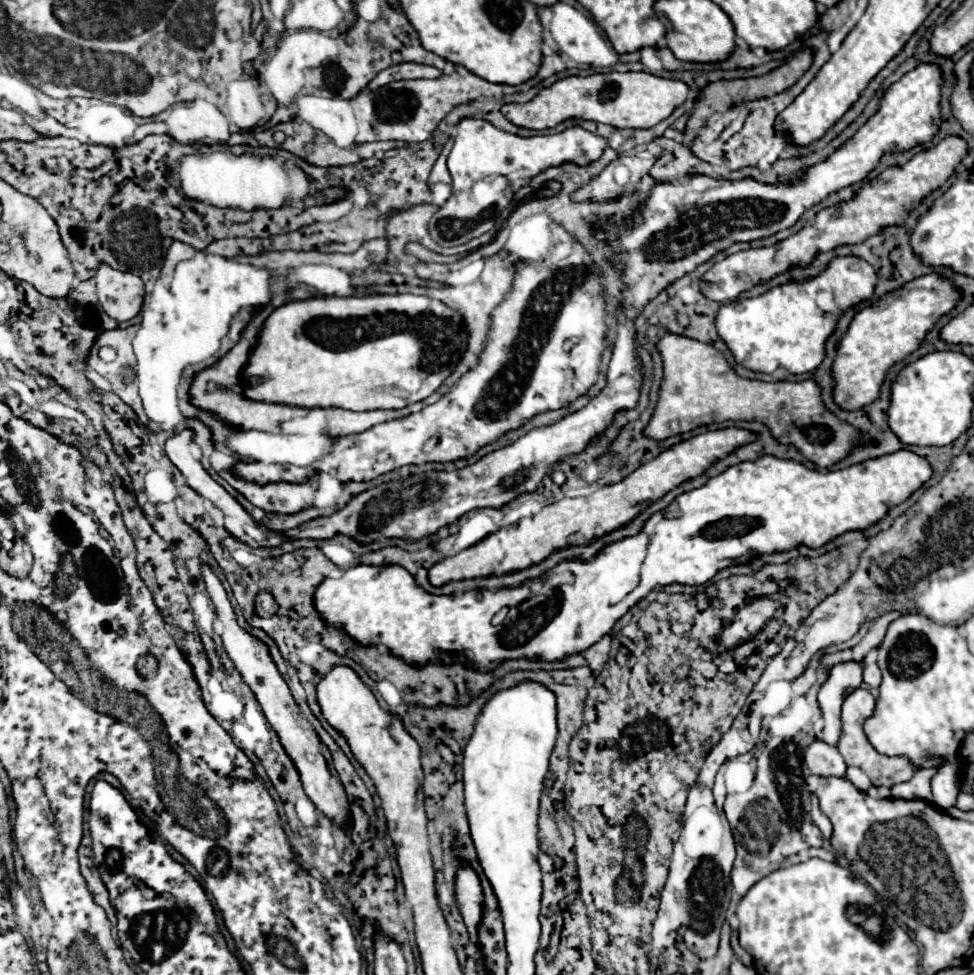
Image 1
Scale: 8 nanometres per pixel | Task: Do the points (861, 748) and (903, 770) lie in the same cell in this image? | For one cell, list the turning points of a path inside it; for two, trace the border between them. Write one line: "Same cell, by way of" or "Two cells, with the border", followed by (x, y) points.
Same cell, by way of (895, 765)

